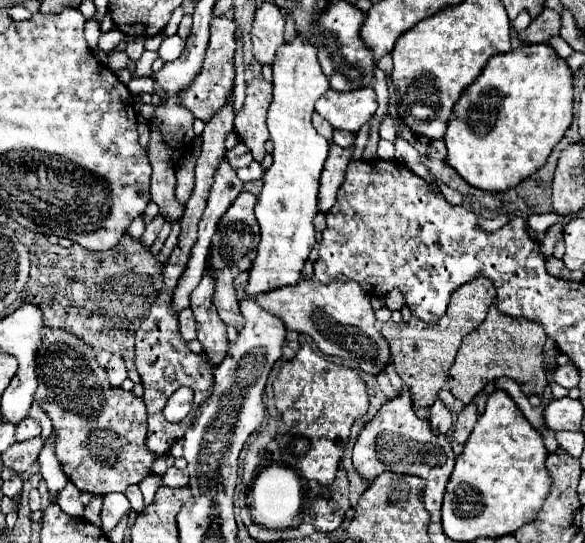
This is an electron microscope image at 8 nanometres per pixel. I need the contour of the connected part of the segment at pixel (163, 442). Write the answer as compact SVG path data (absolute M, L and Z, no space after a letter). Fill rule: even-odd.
M156 300L150 316L140 324L136 330L136 370L142 376L144 384L144 402L148 408L148 448L156 454L168 454L172 444L184 436L186 422L170 424L162 416L162 408L166 400L180 388L188 386L194 390L194 406L200 406L208 394L212 394L212 382L214 382L214 364L204 356L188 350L186 342L182 339L180 333L170 334L168 330L168 320L176 320L178 316L168 310L170 300Z

